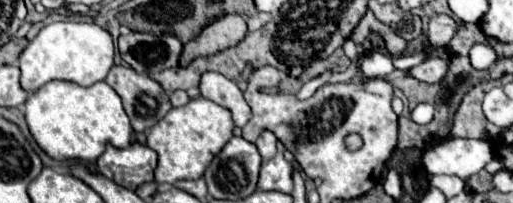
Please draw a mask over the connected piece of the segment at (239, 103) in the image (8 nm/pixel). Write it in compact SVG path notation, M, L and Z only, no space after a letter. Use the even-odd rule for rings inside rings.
M205 73L201 77L199 89L205 99L227 107L233 113L233 121L237 127L243 127L251 119L251 107L247 105L243 91L237 87L235 81L227 79L225 75Z

